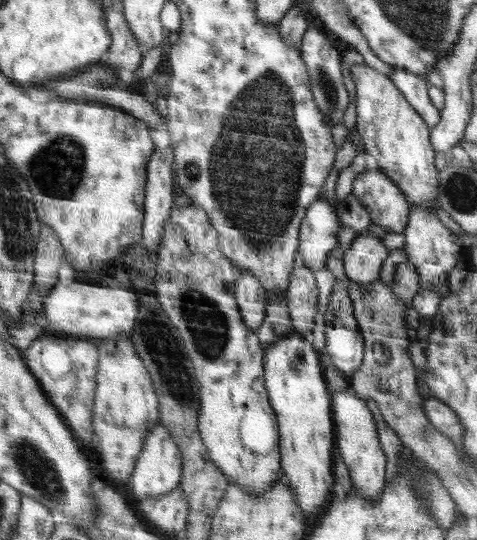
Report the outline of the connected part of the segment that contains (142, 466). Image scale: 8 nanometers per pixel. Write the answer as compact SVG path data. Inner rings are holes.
M162 424L154 427L155 434L147 438L147 450L143 450L143 458L139 458L135 482L131 482L132 496L139 501L166 496L181 480L182 453L166 427Z

